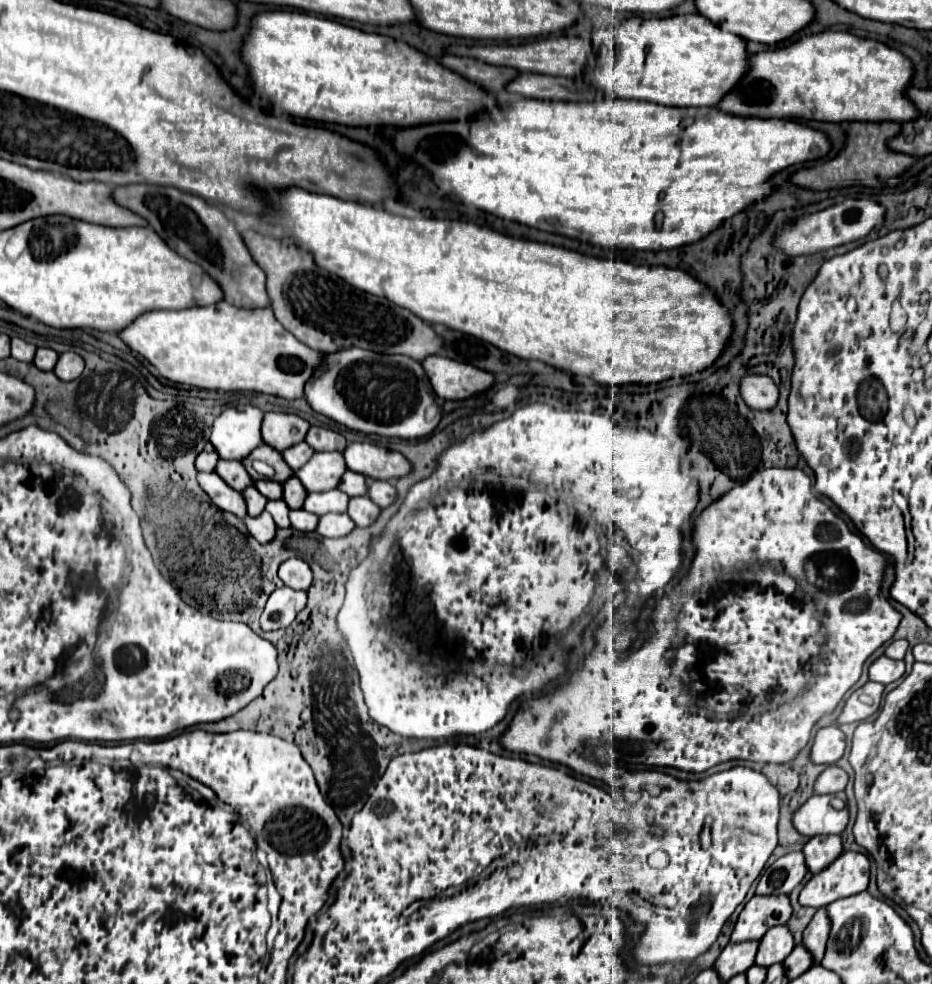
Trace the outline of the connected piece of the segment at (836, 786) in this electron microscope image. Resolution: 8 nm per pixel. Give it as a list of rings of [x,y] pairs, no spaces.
[[[826,767],[814,783],[814,793],[838,793],[844,791],[846,783],[848,783],[848,775],[844,769]]]

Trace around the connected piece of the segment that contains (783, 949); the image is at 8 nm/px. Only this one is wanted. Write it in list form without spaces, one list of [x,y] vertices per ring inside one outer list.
[[[786,925],[770,927],[760,939],[760,947],[756,953],[756,965],[770,967],[774,963],[782,963],[790,955],[792,949],[794,949],[794,939]]]

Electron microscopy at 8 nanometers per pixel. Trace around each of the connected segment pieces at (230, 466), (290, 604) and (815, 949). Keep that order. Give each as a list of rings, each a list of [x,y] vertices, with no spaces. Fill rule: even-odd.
[[[220,459],[218,465],[216,465],[216,473],[236,491],[242,491],[246,485],[252,483],[250,475],[246,473],[244,465],[240,461],[226,461],[226,459]]]
[[[290,587],[276,589],[260,617],[262,631],[276,631],[288,627],[298,611],[306,605],[306,591],[294,591]]]
[[[818,909],[816,915],[812,917],[812,921],[808,923],[808,927],[804,929],[804,935],[802,935],[802,945],[810,951],[814,965],[818,965],[824,957],[828,931],[830,931],[830,923],[826,921],[826,911]]]

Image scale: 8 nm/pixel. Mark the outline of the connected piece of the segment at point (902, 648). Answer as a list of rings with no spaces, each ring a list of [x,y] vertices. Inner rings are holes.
[[[904,639],[892,641],[892,643],[886,647],[884,655],[886,655],[886,657],[892,657],[892,659],[904,659],[906,649],[908,649],[908,641],[904,641]]]

